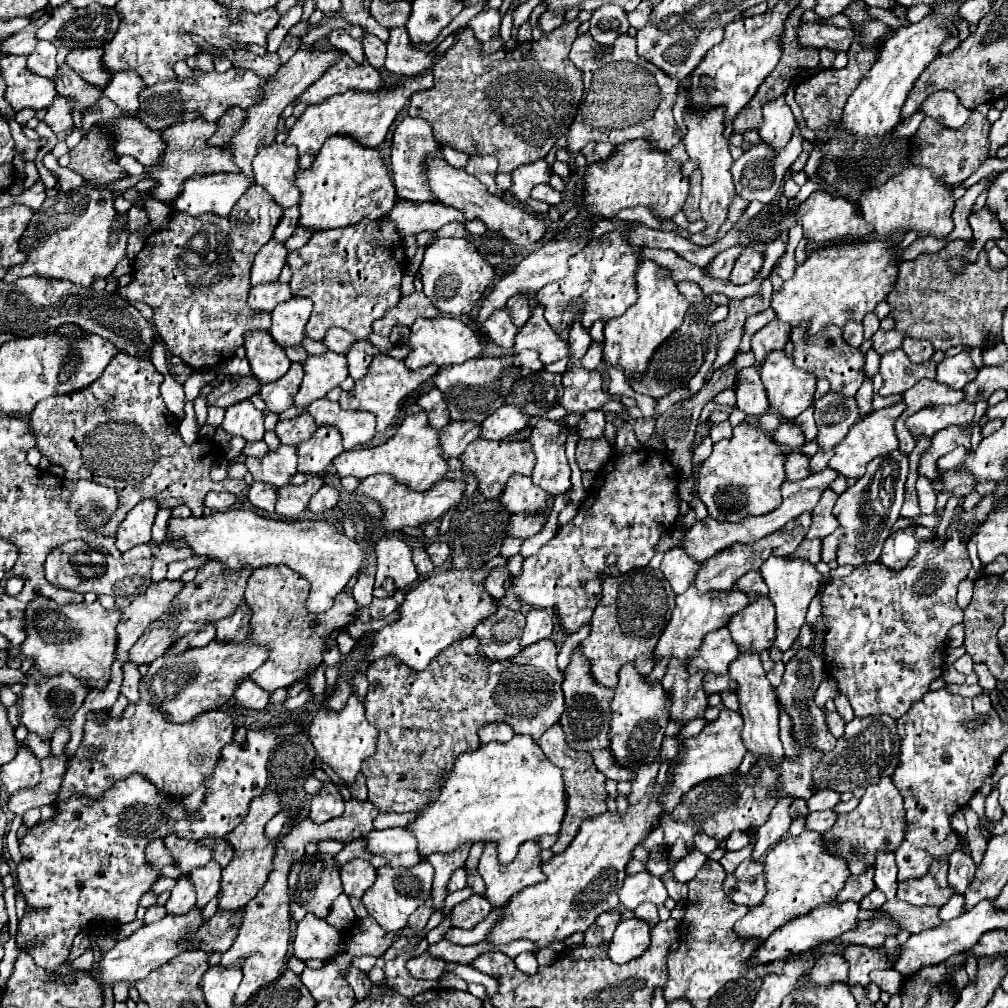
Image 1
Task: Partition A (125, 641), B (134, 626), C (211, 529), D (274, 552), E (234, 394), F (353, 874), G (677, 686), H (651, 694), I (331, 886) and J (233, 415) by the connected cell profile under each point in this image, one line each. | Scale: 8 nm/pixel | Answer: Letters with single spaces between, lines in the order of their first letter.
A B
C D
E
F
G
H
I
J

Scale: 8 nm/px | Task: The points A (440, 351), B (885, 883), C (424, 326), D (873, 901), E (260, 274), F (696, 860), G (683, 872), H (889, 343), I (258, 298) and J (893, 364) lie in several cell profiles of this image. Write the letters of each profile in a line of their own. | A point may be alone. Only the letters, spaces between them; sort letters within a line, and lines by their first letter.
A C
B
D
E
F G
H
I
J

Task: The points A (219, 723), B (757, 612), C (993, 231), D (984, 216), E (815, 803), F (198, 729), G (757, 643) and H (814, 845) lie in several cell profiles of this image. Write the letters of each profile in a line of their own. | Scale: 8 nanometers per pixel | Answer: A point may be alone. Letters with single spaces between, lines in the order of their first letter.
A F
B G
C D
E
H

